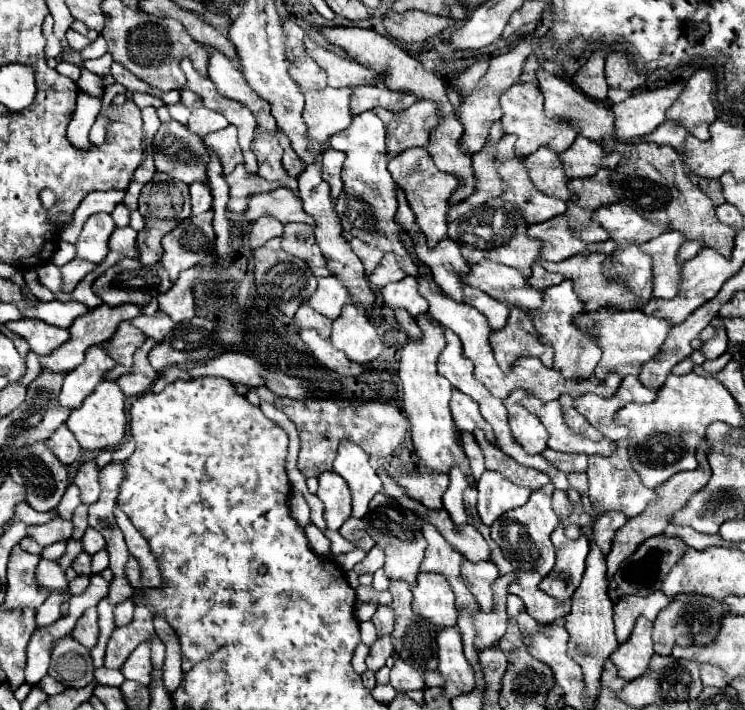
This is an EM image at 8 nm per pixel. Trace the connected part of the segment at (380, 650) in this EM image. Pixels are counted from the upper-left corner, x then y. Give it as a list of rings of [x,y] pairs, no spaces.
[[[389,635],[379,637],[379,639],[371,645],[369,655],[367,655],[367,659],[365,659],[367,669],[371,669],[371,671],[381,669],[381,667],[385,665],[385,661],[387,661],[393,653],[395,653],[395,651],[393,651],[393,645],[391,645],[391,637],[389,637]]]

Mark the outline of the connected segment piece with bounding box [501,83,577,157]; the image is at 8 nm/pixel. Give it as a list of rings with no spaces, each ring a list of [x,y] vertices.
[[[515,83],[501,95],[501,109],[503,109],[503,133],[517,135],[515,143],[515,155],[525,157],[529,153],[535,153],[539,147],[549,147],[555,153],[563,153],[577,137],[575,127],[571,127],[565,121],[559,119],[547,119],[543,115],[543,95],[533,83]]]

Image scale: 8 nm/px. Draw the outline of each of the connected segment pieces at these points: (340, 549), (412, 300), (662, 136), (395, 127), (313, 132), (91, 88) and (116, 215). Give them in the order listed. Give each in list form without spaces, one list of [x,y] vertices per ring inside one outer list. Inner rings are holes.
[[[325,531],[325,535],[331,539],[331,557],[337,557],[341,553],[349,553],[355,549],[355,545],[349,543],[347,539],[343,539],[337,531]]]
[[[405,277],[397,283],[385,285],[381,289],[381,295],[383,295],[385,305],[389,305],[391,309],[403,307],[413,317],[417,317],[421,313],[427,313],[427,307],[429,307],[429,303],[417,291],[417,279],[415,277]]]
[[[665,121],[665,123],[659,125],[649,137],[637,139],[637,141],[651,141],[651,143],[659,143],[659,145],[671,145],[671,147],[675,147],[675,151],[681,153],[687,135],[689,135],[689,133],[687,133],[683,127]]]
[[[425,99],[413,103],[409,109],[401,111],[401,113],[389,113],[385,109],[375,109],[373,113],[377,117],[381,117],[381,121],[387,127],[387,155],[389,157],[403,153],[409,147],[425,147],[429,143],[431,129],[437,125],[437,105],[433,101],[425,101]]]
[[[331,87],[319,91],[303,91],[303,119],[311,139],[325,143],[329,141],[329,135],[343,131],[351,123],[353,115],[349,115],[349,95],[351,89]]]
[[[84,66],[81,67],[81,73],[81,79],[77,81],[79,89],[83,89],[83,91],[89,93],[89,95],[103,97],[103,87],[99,87],[99,79],[97,79],[91,71],[87,71]]]
[[[119,203],[119,205],[113,209],[111,217],[115,219],[117,227],[125,227],[125,225],[129,225],[129,209],[127,209],[123,203]]]

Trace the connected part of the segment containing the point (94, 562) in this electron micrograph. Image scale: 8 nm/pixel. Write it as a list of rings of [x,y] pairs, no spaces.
[[[99,551],[91,559],[91,573],[101,573],[109,565],[109,555],[105,551]]]

